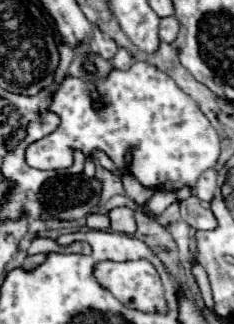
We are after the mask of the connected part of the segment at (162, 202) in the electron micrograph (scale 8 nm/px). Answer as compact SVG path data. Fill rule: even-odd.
M157 190L149 200L147 200L147 204L145 204L145 208L147 208L147 212L151 214L151 216L159 216L169 204L173 204L175 202L175 192L165 192L165 190Z

